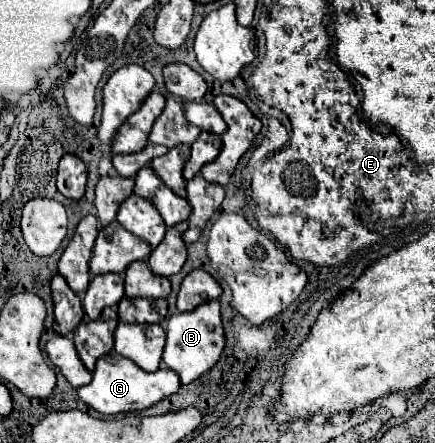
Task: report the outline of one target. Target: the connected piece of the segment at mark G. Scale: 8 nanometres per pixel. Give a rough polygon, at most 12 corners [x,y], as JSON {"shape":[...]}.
{"shape":[[111,351],[77,393],[95,411],[147,409],[177,393],[175,371],[147,373]]}

